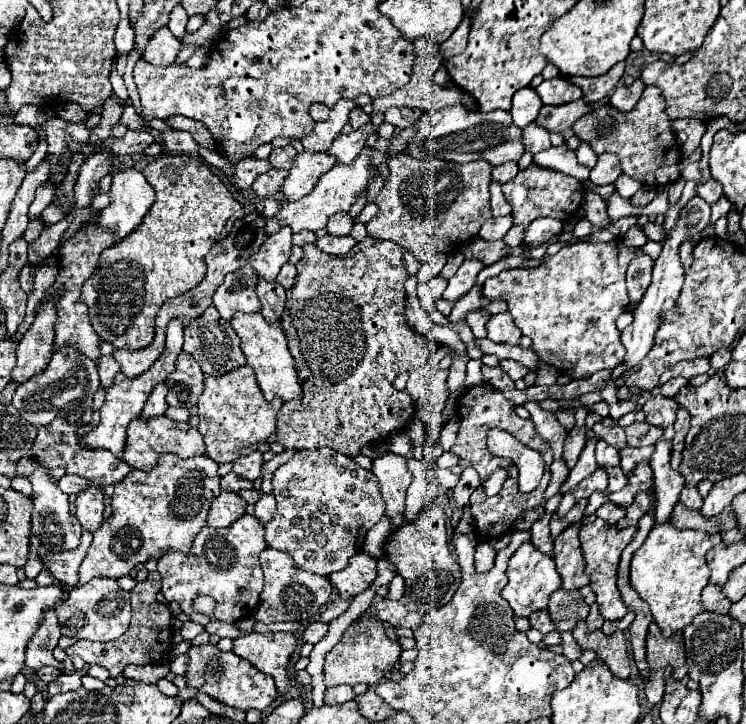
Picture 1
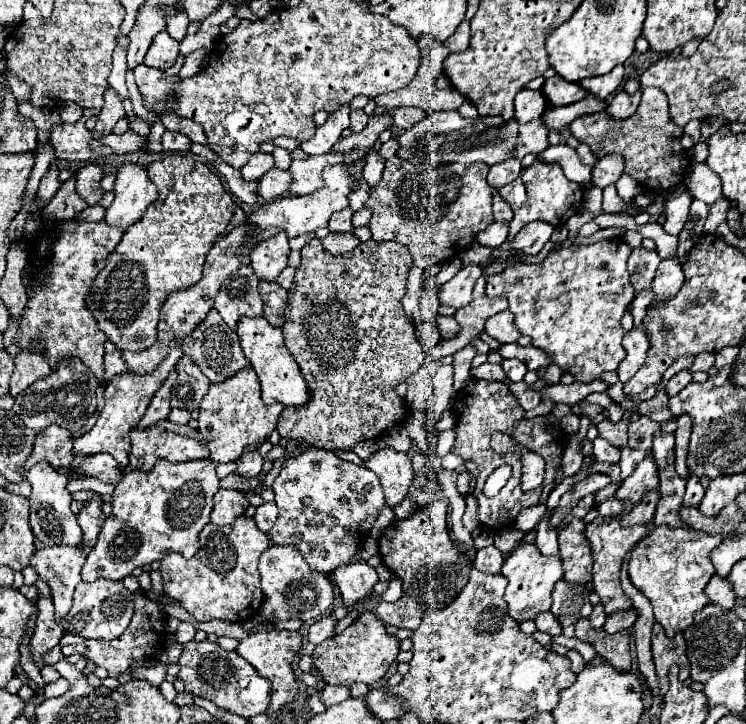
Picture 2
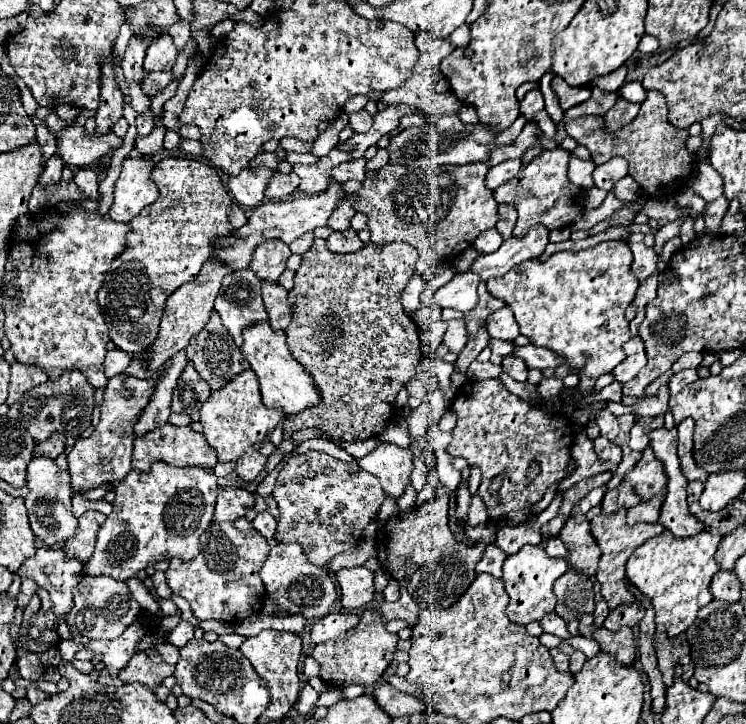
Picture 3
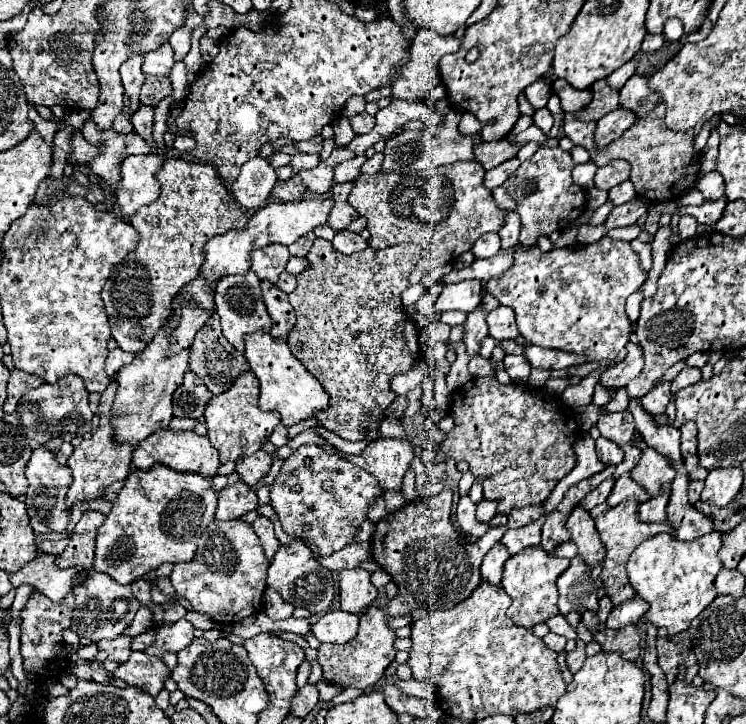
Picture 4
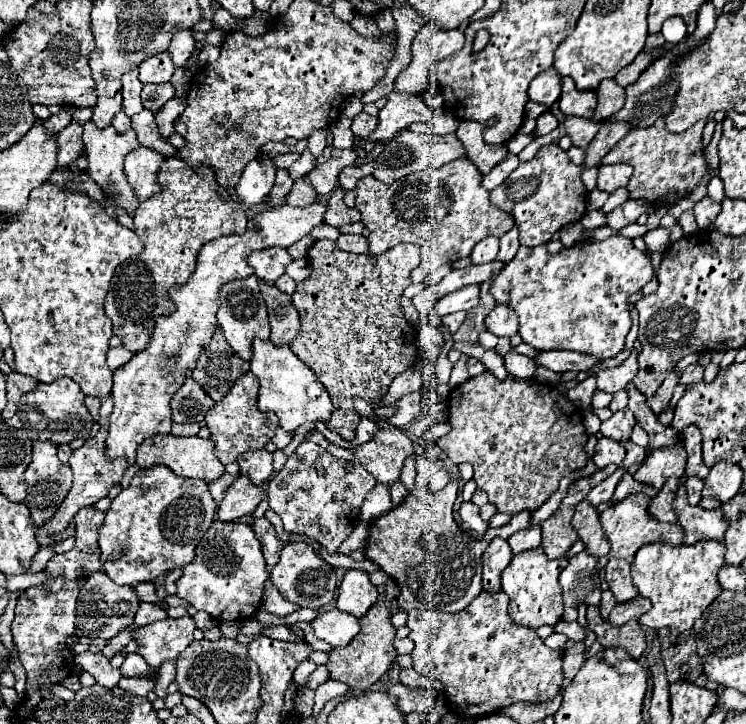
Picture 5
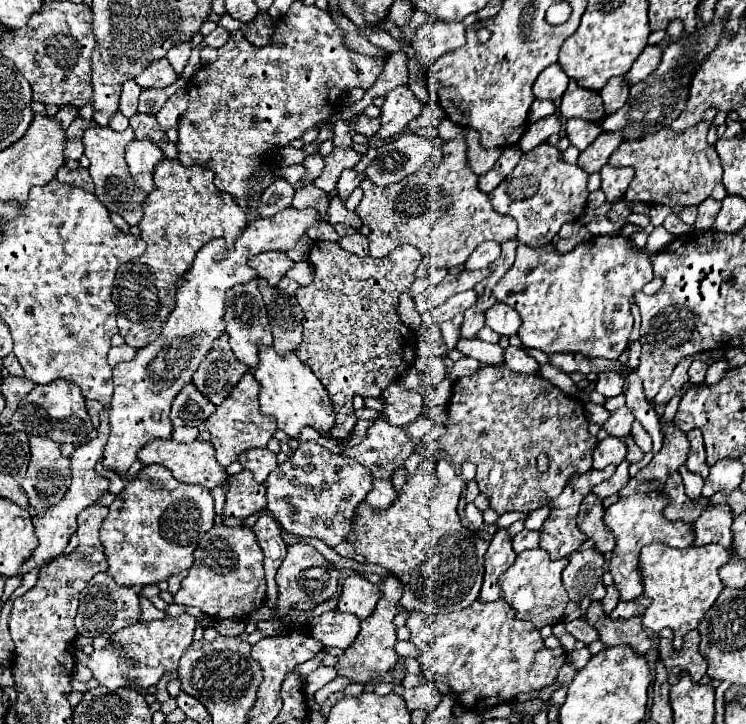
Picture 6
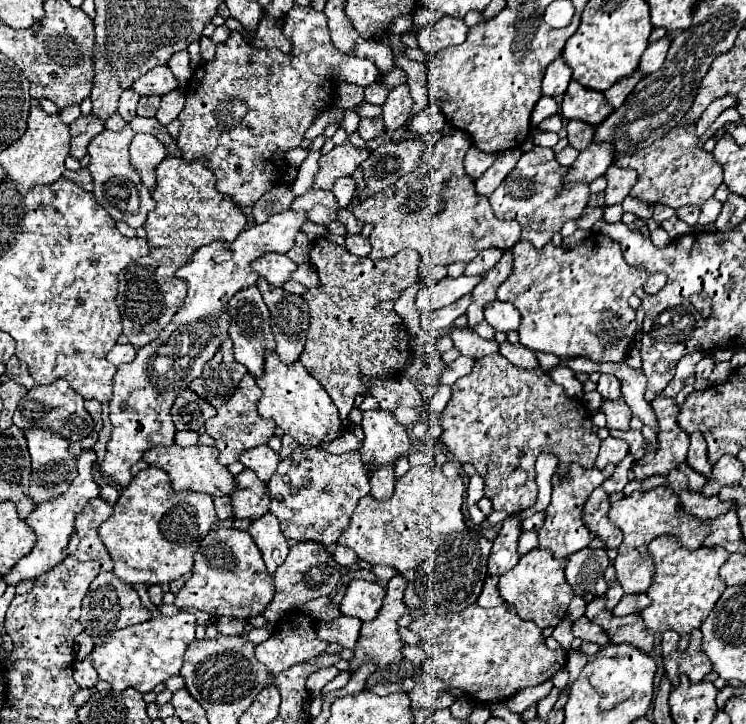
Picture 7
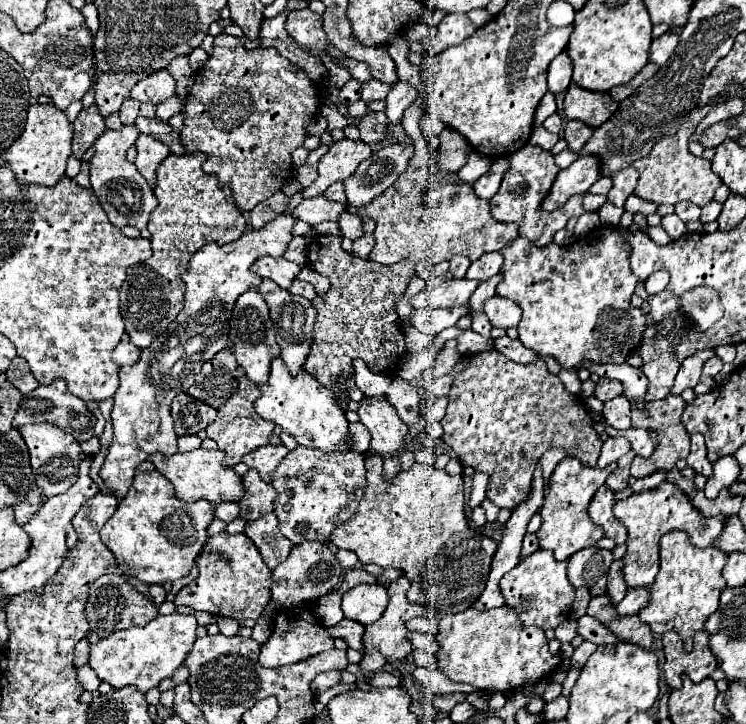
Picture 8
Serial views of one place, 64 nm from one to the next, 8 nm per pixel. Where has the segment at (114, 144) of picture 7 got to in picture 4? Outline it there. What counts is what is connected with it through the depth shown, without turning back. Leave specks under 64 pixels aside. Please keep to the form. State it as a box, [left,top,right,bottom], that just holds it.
[82,120,154,196]

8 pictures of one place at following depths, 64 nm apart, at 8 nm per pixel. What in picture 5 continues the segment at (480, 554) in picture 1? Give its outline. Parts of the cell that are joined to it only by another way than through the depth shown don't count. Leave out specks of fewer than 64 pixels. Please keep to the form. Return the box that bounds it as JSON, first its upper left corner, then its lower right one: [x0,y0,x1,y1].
[484,538,512,592]

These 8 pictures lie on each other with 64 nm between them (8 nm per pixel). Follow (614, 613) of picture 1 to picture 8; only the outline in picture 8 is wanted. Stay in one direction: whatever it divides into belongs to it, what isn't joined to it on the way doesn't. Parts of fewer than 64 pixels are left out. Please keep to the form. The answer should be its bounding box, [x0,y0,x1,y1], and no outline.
[614,480,726,586]

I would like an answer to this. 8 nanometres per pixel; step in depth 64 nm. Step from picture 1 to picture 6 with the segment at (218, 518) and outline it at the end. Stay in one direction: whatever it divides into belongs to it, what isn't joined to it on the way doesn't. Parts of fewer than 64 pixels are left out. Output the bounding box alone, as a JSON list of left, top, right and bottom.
[224,470,266,518]

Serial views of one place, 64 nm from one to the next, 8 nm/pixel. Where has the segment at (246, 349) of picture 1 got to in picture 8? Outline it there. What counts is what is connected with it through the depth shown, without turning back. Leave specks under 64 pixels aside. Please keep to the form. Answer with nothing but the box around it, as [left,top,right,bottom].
[256,358,352,452]

